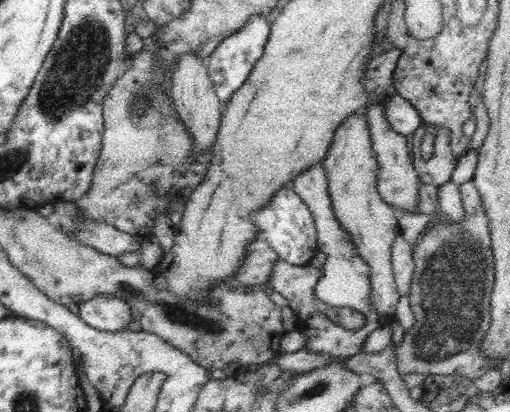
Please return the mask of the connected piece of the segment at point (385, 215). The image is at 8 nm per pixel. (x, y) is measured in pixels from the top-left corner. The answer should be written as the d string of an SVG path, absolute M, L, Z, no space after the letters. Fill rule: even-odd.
M362 111L350 113L335 128L321 163L325 170L332 216L350 238L358 258L367 264L371 305L380 316L380 325L388 325L395 320L394 306L399 298L391 267L391 247L398 228L392 210L376 192L376 174L379 170L371 149L368 123Z

